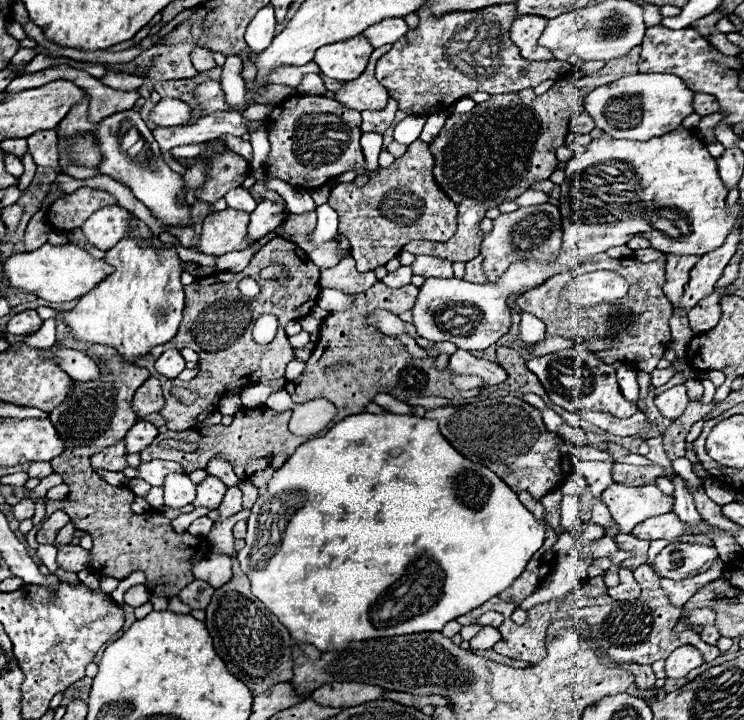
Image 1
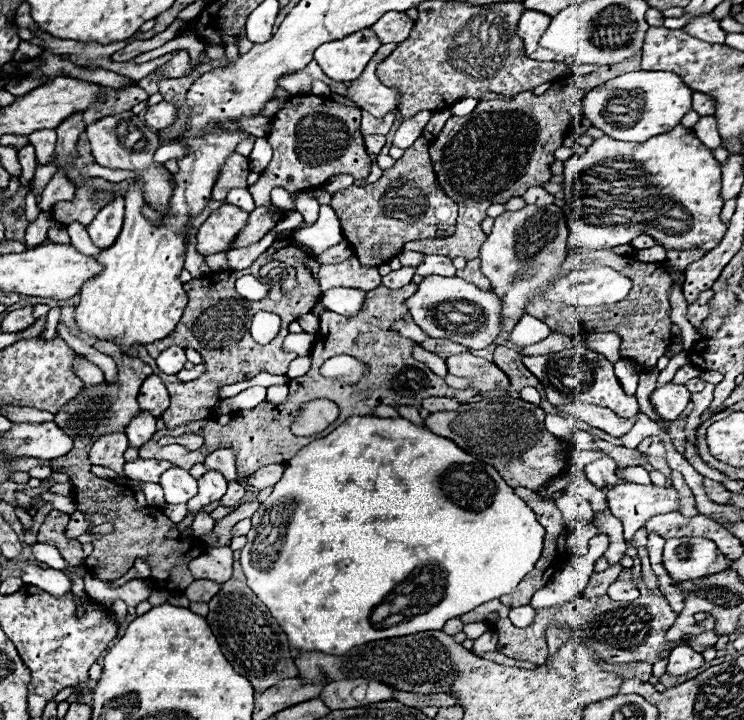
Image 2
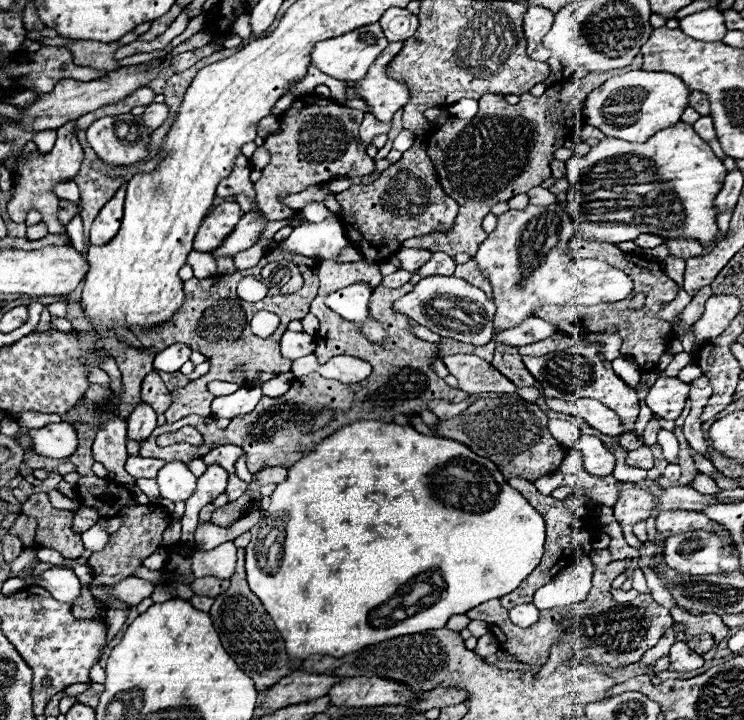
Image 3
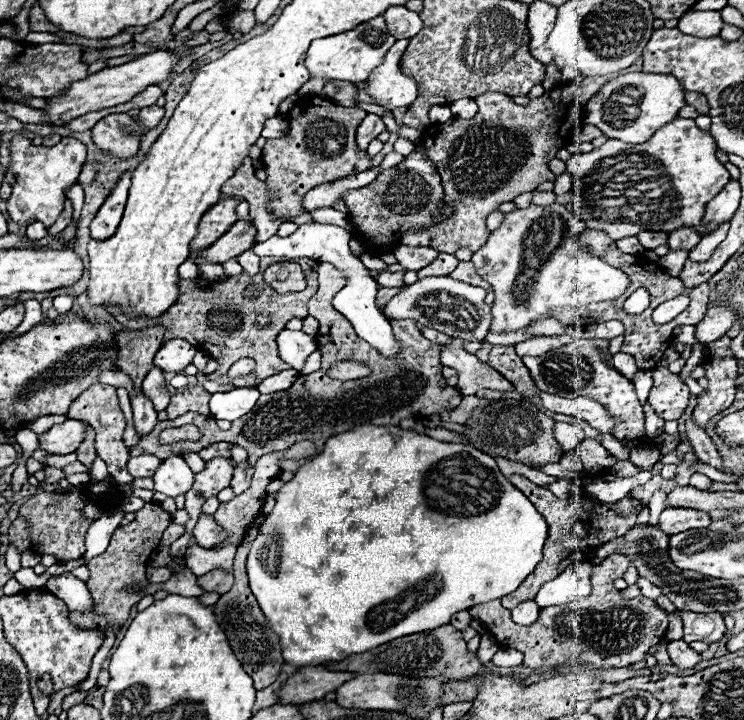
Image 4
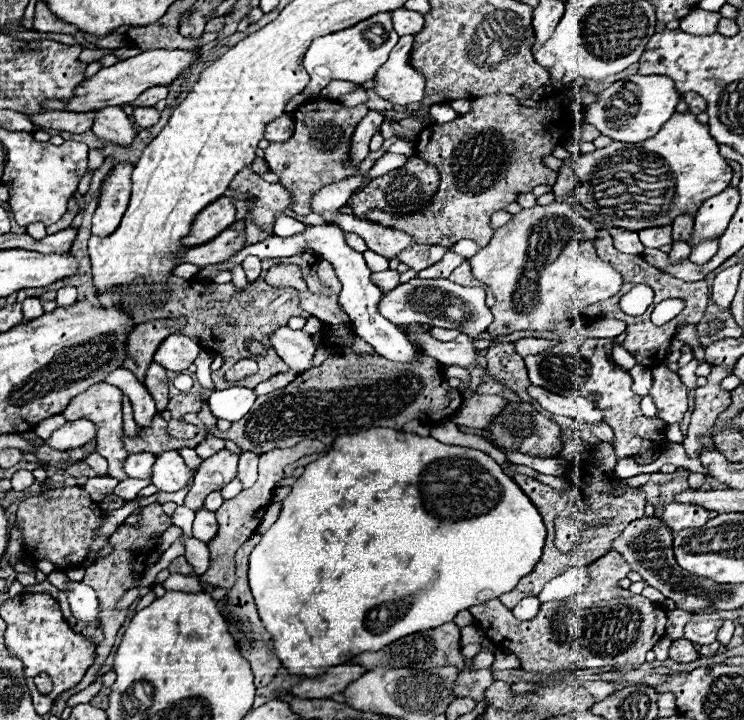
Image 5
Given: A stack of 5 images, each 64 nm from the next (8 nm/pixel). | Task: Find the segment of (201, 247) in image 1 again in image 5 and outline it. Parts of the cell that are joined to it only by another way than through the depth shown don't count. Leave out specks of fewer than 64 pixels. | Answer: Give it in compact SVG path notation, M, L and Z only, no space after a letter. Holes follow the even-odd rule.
M220 196L212 204L208 204L204 210L198 212L198 216L192 222L190 234L182 238L184 246L192 244L204 244L212 238L216 238L220 232L224 232L234 222L234 204L230 198Z

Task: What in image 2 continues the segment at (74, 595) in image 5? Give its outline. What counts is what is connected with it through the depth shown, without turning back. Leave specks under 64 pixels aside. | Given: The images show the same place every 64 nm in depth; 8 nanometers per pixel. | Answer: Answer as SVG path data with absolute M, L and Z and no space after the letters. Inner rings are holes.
M26 566L24 574L22 574L22 580L26 584L38 586L38 588L50 592L56 598L62 598L62 596L72 592L72 580L62 570L52 568L42 570L38 566L30 566L30 570L28 570L28 566Z

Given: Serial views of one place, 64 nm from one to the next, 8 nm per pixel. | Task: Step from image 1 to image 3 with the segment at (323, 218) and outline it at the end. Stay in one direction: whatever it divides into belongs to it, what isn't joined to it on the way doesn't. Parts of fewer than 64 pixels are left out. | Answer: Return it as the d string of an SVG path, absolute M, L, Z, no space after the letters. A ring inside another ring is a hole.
M324 220L318 224L304 222L302 226L294 228L292 234L282 240L270 240L268 246L264 246L264 254L268 252L288 252L288 254L300 254L306 258L316 260L334 260L338 262L340 252L350 244L346 238L346 230L338 220Z

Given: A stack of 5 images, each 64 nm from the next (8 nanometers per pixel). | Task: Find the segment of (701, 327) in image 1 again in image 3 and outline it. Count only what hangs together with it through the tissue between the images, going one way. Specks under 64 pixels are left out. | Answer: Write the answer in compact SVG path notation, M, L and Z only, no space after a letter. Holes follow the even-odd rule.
M704 286L704 288L692 298L692 302L684 308L684 312L682 312L682 324L686 324L686 326L696 324L696 322L702 318L704 304L706 304L706 300L708 300L710 296L712 296L710 286Z

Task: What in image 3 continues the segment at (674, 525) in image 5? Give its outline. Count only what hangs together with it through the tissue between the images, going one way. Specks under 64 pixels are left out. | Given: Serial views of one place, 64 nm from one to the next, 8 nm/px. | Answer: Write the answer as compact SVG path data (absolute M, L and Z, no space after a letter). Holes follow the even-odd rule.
M694 510L660 512L660 516L656 518L656 530L666 538L676 536L680 532L692 532L692 530L710 530L710 532L720 532L720 536L728 536L728 532L720 528L720 524L712 522L706 514L694 512Z

